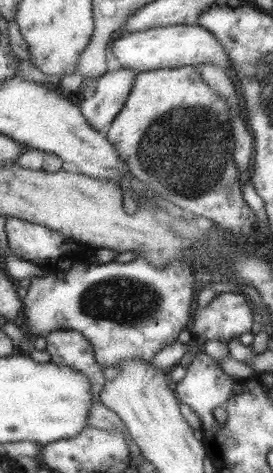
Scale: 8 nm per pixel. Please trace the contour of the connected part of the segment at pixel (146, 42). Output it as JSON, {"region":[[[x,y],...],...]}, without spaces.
{"region":[[[199,23],[154,27],[146,31],[125,33],[110,43],[110,46],[122,68],[133,69],[138,73],[160,71],[163,68],[173,72],[186,65],[196,67],[198,64],[211,62],[226,70],[229,76],[234,76],[228,52],[224,50],[224,46],[218,42],[214,34]]]}

